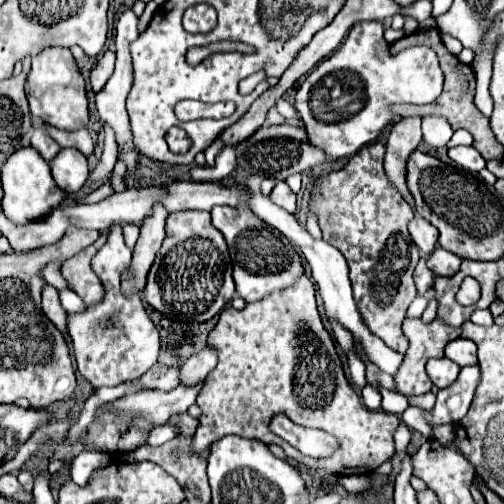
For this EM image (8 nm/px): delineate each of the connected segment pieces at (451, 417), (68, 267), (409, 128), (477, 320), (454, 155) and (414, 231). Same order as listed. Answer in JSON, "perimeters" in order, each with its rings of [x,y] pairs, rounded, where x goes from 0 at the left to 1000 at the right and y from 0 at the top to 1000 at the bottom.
{"perimeters":[[[[948,724],[913,732],[909,752],[897,764],[869,776],[865,804],[853,815],[853,823],[857,823],[853,843],[857,847],[885,843],[885,839],[905,843],[929,819],[948,756],[952,756],[952,728]]],[[[206,458],[206,462],[198,462],[198,470],[179,490],[163,494],[155,506],[147,506],[135,518],[123,522],[123,550],[139,562],[143,577],[171,605],[194,601],[202,593],[202,585],[206,585],[206,569],[202,569],[198,554],[179,534],[179,514],[210,482],[210,474],[214,474],[214,462]]],[[[810,232],[810,236],[794,236],[790,244],[782,244],[774,272],[770,272],[770,288],[766,288],[766,312],[762,312],[762,335],[766,335],[770,355],[794,375],[794,383],[806,391],[813,407],[821,407],[821,395],[813,379],[806,375],[802,327],[806,327],[810,308],[837,280],[833,244],[837,244],[833,232]]],[[[944,613],[940,621],[937,621],[937,629],[933,629],[933,637],[940,641],[940,645],[976,645],[976,637],[980,637],[980,629],[976,629],[976,621],[972,621],[972,613]]],[[[897,292],[889,296],[889,312],[909,323],[913,331],[921,331],[925,339],[952,339],[964,331],[960,312],[940,296],[940,292]]],[[[821,427],[821,435],[810,442],[810,458],[817,466],[817,478],[829,486],[829,494],[841,506],[853,506],[853,498],[865,490],[869,478],[869,454],[857,450],[841,431]]]]}

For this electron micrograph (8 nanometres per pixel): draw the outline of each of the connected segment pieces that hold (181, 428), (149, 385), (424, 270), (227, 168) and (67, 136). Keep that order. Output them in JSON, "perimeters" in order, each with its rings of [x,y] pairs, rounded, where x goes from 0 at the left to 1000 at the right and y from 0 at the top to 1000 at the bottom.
{"perimeters":[[[[373,819],[341,823],[333,839],[349,843],[349,847],[353,847],[353,863],[361,863],[361,867],[381,867],[381,859],[385,859],[389,847],[393,847],[393,835],[389,835],[385,827],[377,827]]],[[[310,720],[290,744],[282,744],[274,756],[262,756],[262,760],[278,760],[282,772],[337,776],[357,764],[357,728],[329,728]]],[[[833,514],[821,538],[821,558],[825,558],[825,573],[833,585],[849,581],[861,569],[861,542],[845,530],[845,514]]],[[[444,292],[437,308],[429,312],[425,331],[385,331],[377,339],[385,359],[437,359],[448,355],[464,335],[468,335],[468,296],[464,292]]],[[[95,252],[95,264],[119,284],[119,292],[147,292],[163,300],[167,308],[179,308],[187,300],[187,284],[171,252],[151,256],[151,260],[123,260],[111,252]]]]}

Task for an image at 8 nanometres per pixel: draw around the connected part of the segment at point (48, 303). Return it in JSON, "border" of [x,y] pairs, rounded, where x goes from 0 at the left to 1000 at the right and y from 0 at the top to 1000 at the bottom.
{"border":[[[91,565],[83,573],[83,617],[123,661],[131,661],[131,617],[119,605],[115,577],[103,565]]]}

